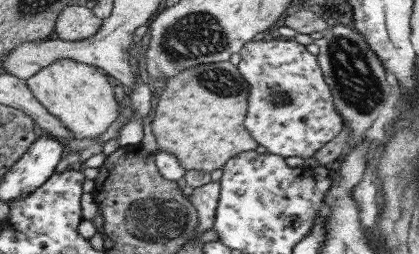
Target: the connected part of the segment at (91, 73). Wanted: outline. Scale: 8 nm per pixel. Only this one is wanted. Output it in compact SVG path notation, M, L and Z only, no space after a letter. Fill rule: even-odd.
M59 58L53 63L48 64L48 66L41 68L30 78L25 79L25 85L30 89L34 98L52 116L55 116L69 131L73 132L74 139L98 138L117 117L117 110L120 105L119 101L115 99L112 80L97 67L70 59Z

